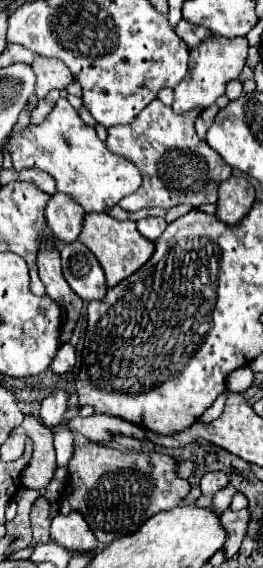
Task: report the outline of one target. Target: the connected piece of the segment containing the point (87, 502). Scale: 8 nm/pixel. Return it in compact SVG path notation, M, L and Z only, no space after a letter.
M75 433L75 455L69 463L69 483L61 497L59 513L79 511L105 547L137 531L149 517L179 505L191 485L177 475L177 467L179 463L173 455L161 451L119 451L95 445L85 435Z

